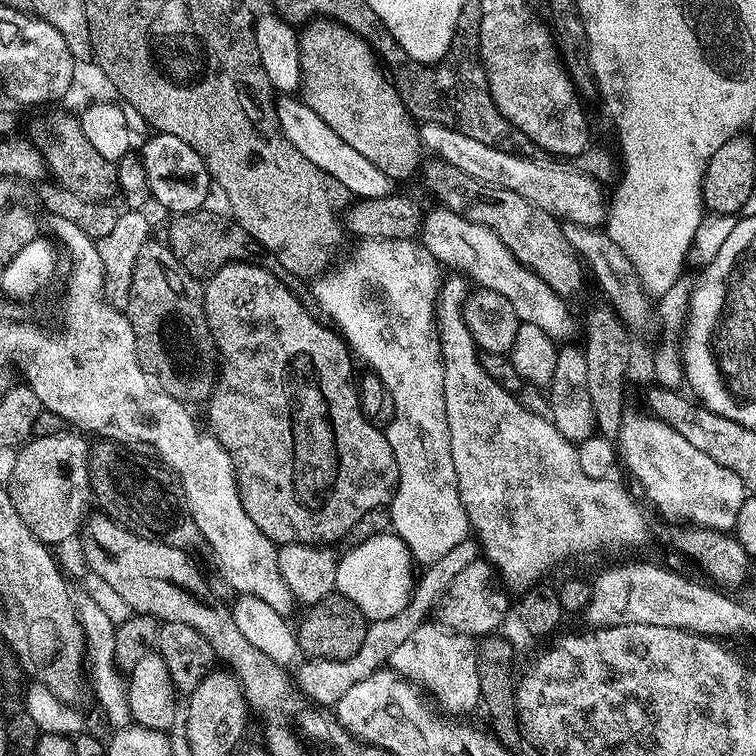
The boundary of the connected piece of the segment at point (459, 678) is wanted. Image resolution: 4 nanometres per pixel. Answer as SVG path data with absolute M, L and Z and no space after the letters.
M426 622L422 626L418 626L418 630L414 630L414 634L410 634L410 638L406 638L406 642L402 642L402 646L398 646L398 650L394 650L390 664L395 671L399 672L401 676L407 677L413 684L426 692L427 690L433 692L441 704L439 707L447 713L468 714L464 712L472 712L475 708L481 707L476 640L473 637L455 632L452 628L439 622Z

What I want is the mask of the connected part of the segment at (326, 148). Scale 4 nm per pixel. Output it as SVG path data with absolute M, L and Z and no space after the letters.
M280 94L275 97L274 103L280 133L292 143L294 150L310 158L310 162L314 162L318 170L330 174L330 178L338 178L338 182L342 182L342 186L346 186L346 190L350 190L353 197L361 201L382 199L393 191L394 182L382 174L372 162L362 158L358 150L346 146L346 142L342 142L342 138L338 138L338 134L334 134L334 130L330 130L330 126L326 126L326 122L322 122L322 118L318 118L318 114L314 114L314 110L310 110L310 106L303 99L292 94Z

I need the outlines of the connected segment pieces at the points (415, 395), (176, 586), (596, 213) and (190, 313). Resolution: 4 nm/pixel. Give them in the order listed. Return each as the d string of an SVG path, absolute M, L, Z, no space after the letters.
M365 239L360 245L341 276L321 279L312 292L323 315L335 325L349 349L380 375L385 390L392 395L396 413L386 427L386 435L390 450L394 450L398 483L390 505L390 528L406 542L413 561L427 566L470 536L468 515L458 494L454 458L450 458L444 371L436 335L436 298L442 268L430 250L415 239Z
M96 514L85 523L84 560L92 572L137 616L155 616L157 620L186 622L194 626L214 650L217 661L224 660L244 687L244 696L253 709L268 708L276 692L284 688L285 669L256 650L238 630L228 604L215 604L216 596L202 573L196 569L197 561L189 553L170 548L157 540L146 540L116 524L108 516Z
M421 123L418 131L420 143L425 149L433 152L433 157L443 163L462 170L462 174L470 174L470 178L493 184L506 190L514 190L514 194L522 194L526 202L534 202L534 206L542 206L552 216L571 224L590 224L600 226L606 220L606 192L594 178L562 165L552 158L531 160L525 156L515 156L512 152L503 152L494 146L486 146L486 142L478 142L466 134L458 134L458 130L447 128L441 124Z
M149 242L142 246L134 264L126 301L126 315L134 330L138 362L148 371L166 394L175 400L183 400L185 405L203 405L212 395L218 383L218 353L212 340L212 331L206 322L204 309L204 284L194 277L174 258L167 243Z

